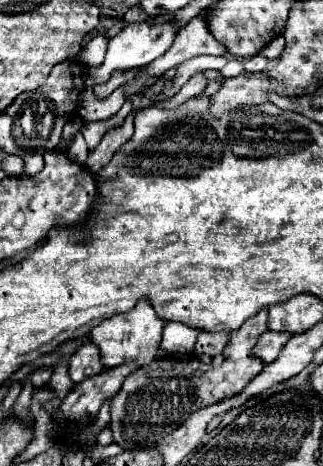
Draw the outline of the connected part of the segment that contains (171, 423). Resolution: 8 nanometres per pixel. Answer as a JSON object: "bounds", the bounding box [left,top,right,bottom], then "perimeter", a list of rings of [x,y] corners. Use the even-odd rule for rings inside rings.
{"bounds":[112,308,268,450],"perimeter":[[[262,308],[252,318],[248,318],[238,330],[232,330],[228,344],[224,348],[224,362],[216,368],[182,368],[182,356],[166,356],[152,362],[150,366],[136,368],[112,398],[112,434],[114,442],[126,450],[136,450],[138,446],[148,446],[158,442],[164,434],[170,434],[180,426],[190,414],[204,406],[212,406],[226,398],[240,394],[246,384],[260,374],[266,366],[260,358],[250,356],[258,336],[268,330],[268,308]]]}

